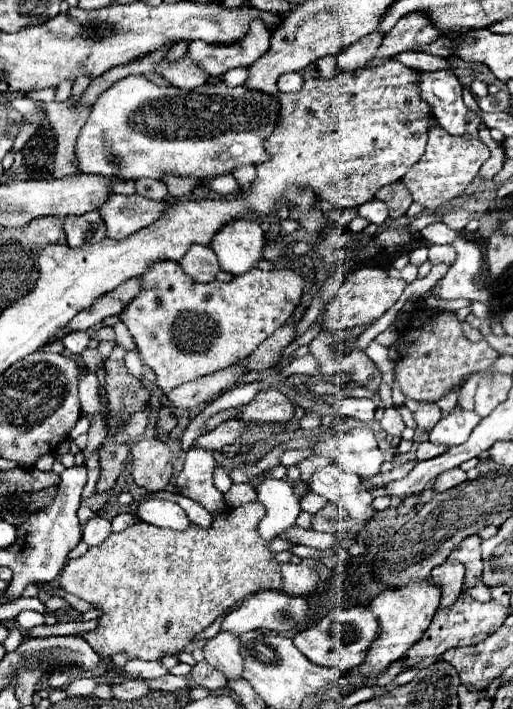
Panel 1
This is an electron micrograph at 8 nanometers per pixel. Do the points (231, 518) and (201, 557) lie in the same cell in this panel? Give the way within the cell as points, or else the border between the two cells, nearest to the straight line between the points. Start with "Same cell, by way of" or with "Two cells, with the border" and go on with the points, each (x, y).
Same cell, by way of (216, 551)

